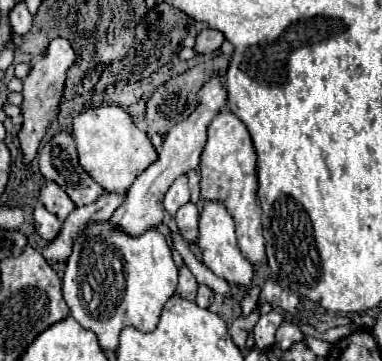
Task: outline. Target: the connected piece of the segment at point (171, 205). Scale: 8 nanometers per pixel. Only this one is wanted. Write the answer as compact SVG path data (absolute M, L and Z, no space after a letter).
M181 175L179 179L175 179L175 183L169 187L167 195L165 195L165 201L163 201L163 207L169 215L175 217L177 209L181 205L189 203L189 185L187 185L187 175Z

